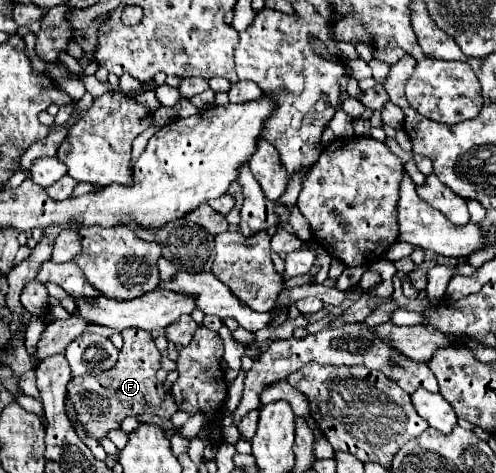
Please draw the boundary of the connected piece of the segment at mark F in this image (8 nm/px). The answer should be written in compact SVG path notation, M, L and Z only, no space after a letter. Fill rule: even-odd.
M128 328L122 332L122 338L124 346L112 370L106 370L98 376L72 378L72 382L68 384L68 400L74 404L78 420L84 424L88 436L92 438L106 436L110 430L118 428L126 416L150 414L150 416L172 418L172 414L178 410L170 392L166 392L164 386L156 380L162 354L154 344L152 334L146 330Z

